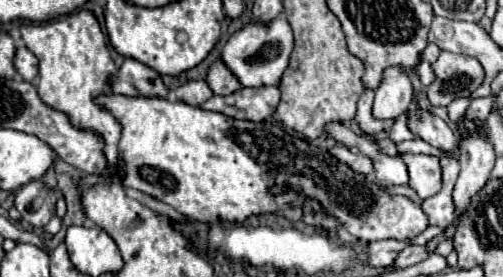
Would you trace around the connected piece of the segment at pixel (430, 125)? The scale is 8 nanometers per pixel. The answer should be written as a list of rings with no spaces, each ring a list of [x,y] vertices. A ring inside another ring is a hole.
[[[421,111],[421,115],[409,117],[407,125],[415,135],[419,135],[423,141],[427,141],[435,149],[443,151],[445,155],[457,153],[457,135],[449,129],[449,125],[443,119],[431,115],[427,111]]]

